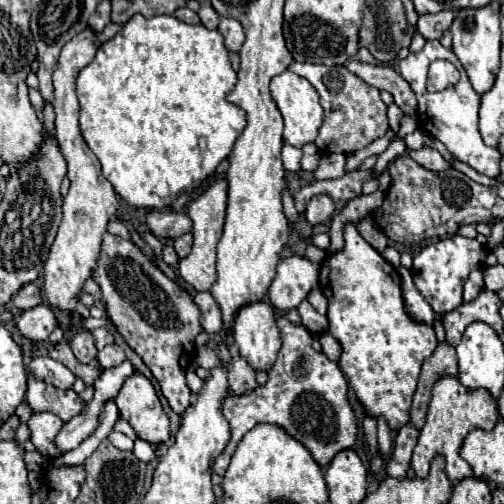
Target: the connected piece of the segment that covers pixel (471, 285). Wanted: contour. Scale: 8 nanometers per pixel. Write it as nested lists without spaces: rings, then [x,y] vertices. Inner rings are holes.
[[[481,268],[473,270],[465,282],[465,290],[463,290],[465,302],[471,302],[479,294],[479,290],[483,290],[483,270]]]

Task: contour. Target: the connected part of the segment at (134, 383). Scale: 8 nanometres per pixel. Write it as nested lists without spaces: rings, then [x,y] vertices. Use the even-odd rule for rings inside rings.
[[[133,372],[119,390],[115,404],[119,416],[127,418],[137,436],[149,444],[169,440],[169,418],[155,394],[153,384],[139,372]]]

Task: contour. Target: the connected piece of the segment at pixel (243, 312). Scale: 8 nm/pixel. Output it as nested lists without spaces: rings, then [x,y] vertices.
[[[261,300],[241,308],[233,324],[233,338],[237,352],[247,358],[253,370],[269,372],[281,348],[271,304]]]

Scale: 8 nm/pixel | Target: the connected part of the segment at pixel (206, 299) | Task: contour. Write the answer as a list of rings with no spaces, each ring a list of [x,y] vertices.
[[[197,292],[193,302],[199,306],[201,310],[201,326],[207,334],[215,334],[221,330],[223,322],[221,322],[221,310],[217,306],[217,302],[213,300],[211,292]]]

